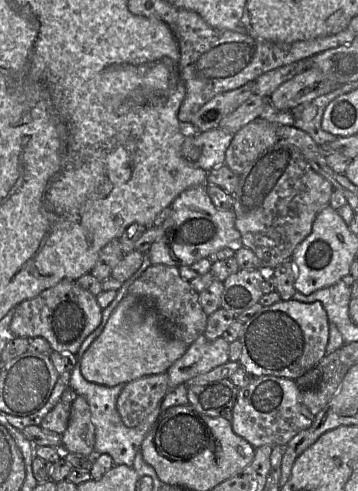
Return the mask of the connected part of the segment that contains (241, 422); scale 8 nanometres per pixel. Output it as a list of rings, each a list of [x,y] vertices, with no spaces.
[[[277,376],[254,377],[252,382],[245,387],[238,389],[237,400],[232,408],[232,429],[233,431],[255,449],[268,445],[286,445],[298,432],[311,426],[315,415],[303,404],[301,388],[295,380]]]

